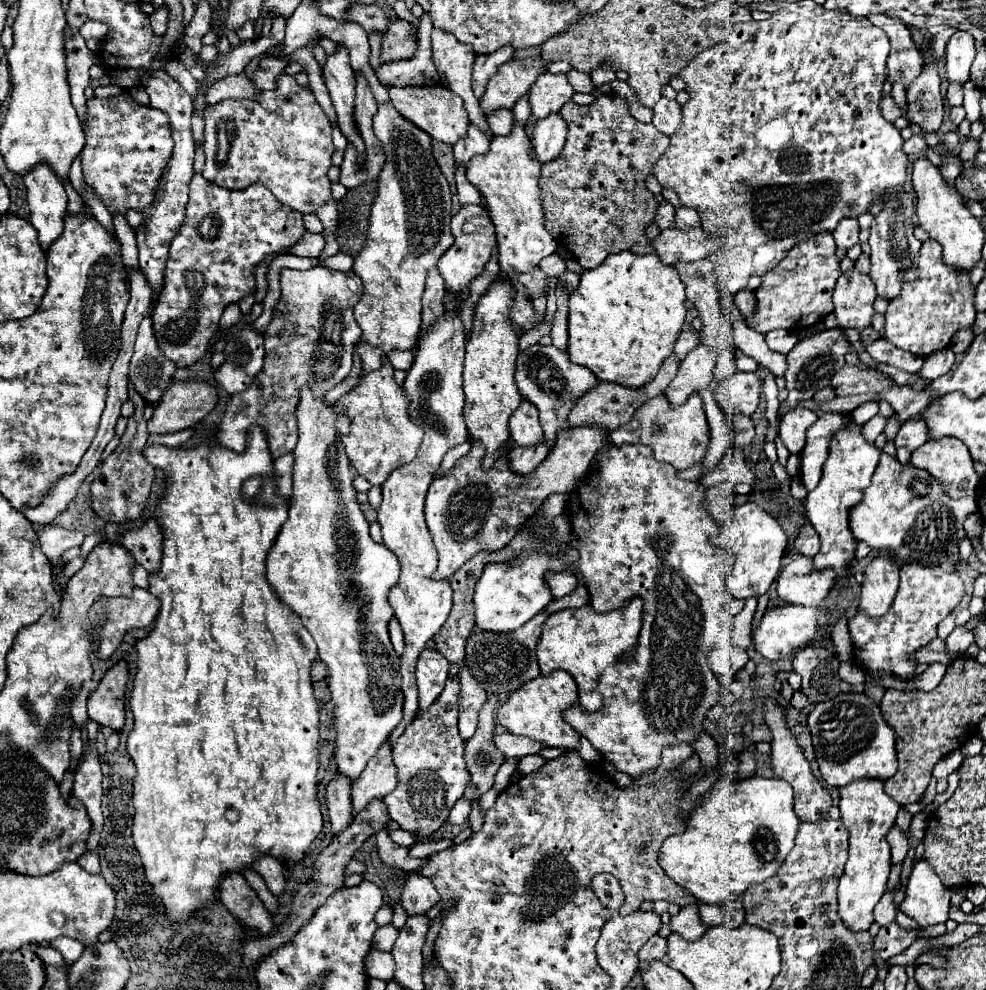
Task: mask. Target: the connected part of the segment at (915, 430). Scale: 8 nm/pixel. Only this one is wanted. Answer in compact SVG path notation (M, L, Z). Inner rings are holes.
M916 414L916 416L912 416L910 420L906 420L900 426L900 430L898 430L896 438L894 438L896 458L900 462L908 462L910 460L910 454L918 446L922 446L926 440L928 440L928 426L926 426L922 414Z

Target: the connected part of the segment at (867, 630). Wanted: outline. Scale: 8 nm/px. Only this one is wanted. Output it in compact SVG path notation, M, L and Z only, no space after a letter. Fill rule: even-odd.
M902 564L900 588L888 614L884 614L880 620L868 620L868 616L856 614L848 622L854 642L854 662L866 670L884 670L900 678L912 678L916 664L910 660L910 656L936 638L938 622L954 610L964 594L964 584L954 568L954 564L938 564L938 568Z

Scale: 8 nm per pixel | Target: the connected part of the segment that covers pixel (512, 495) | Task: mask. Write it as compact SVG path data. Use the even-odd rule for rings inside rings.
M596 428L562 430L558 432L548 456L530 474L518 474L510 468L510 444L504 444L500 448L500 458L492 464L492 468L484 470L484 446L474 442L468 456L460 458L448 474L432 480L428 488L426 522L434 536L434 546L440 554L438 568L432 578L450 578L460 568L460 564L464 564L476 552L494 552L504 548L514 538L512 528L518 528L520 520L530 516L540 506L544 496L550 496L552 492L570 494L582 482L582 478L588 474L596 450L606 440L608 434L596 432Z

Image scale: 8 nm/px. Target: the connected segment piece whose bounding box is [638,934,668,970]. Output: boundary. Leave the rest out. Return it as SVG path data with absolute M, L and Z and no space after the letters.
M654 934L638 952L638 958L640 958L640 970L646 968L646 962L650 960L656 960L656 958L662 958L664 952L666 952L666 944L668 944L668 938L662 938L660 934Z

